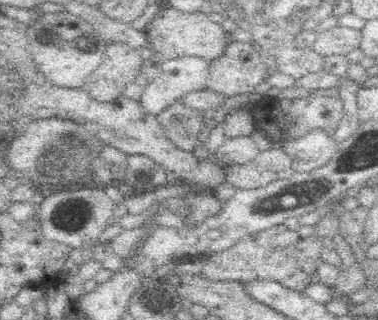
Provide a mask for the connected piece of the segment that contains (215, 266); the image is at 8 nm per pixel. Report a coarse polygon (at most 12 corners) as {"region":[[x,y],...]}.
{"region":[[283,224],[241,238],[203,264],[211,282],[277,280],[303,291],[299,234]]}

